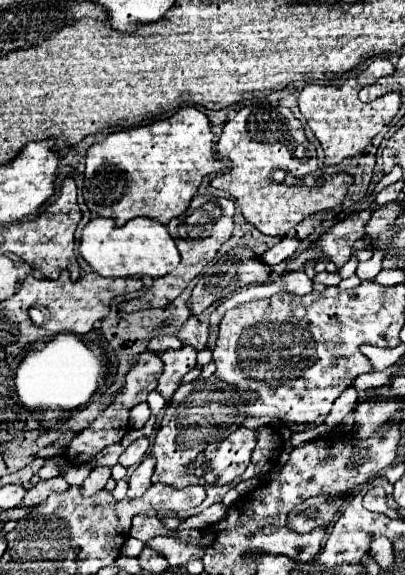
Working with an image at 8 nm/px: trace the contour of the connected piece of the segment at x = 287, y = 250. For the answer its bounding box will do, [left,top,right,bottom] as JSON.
[264,238,300,266]

